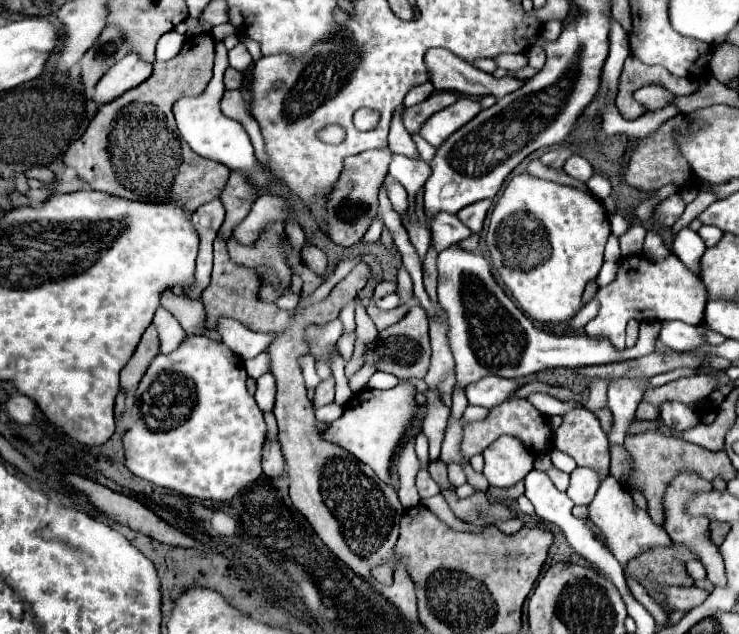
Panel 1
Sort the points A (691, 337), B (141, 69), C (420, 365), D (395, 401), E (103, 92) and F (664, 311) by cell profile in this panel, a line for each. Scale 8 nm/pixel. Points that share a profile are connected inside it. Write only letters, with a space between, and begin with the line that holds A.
A
B E
C
D
F

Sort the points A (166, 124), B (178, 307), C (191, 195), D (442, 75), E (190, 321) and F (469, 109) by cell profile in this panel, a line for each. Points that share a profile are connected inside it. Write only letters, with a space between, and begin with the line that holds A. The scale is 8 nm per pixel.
A C
B E
D
F

